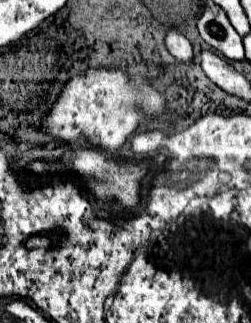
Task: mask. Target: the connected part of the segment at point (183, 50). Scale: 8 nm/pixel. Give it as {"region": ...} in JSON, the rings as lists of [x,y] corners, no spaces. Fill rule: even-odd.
{"region":[[[169,28],[165,32],[165,46],[167,50],[181,62],[191,62],[193,60],[193,48],[191,42],[175,28]]]}

